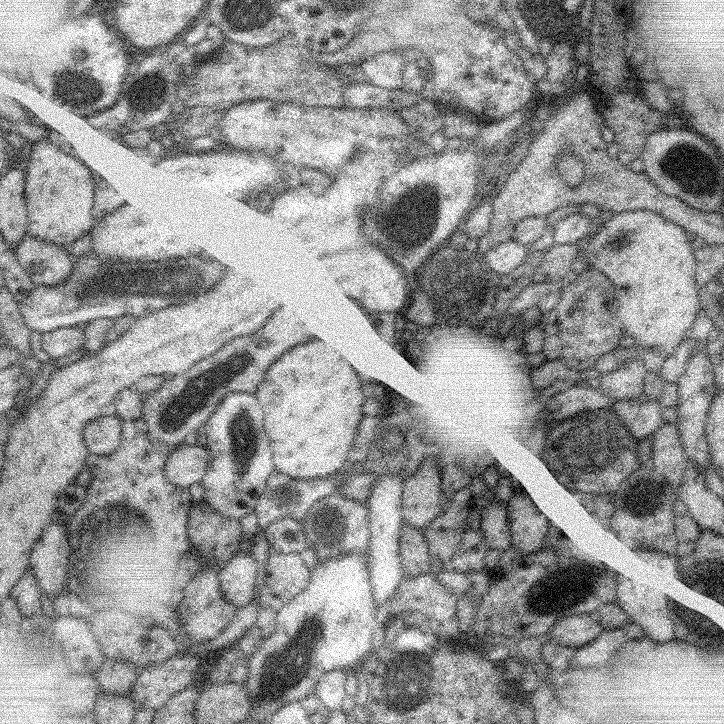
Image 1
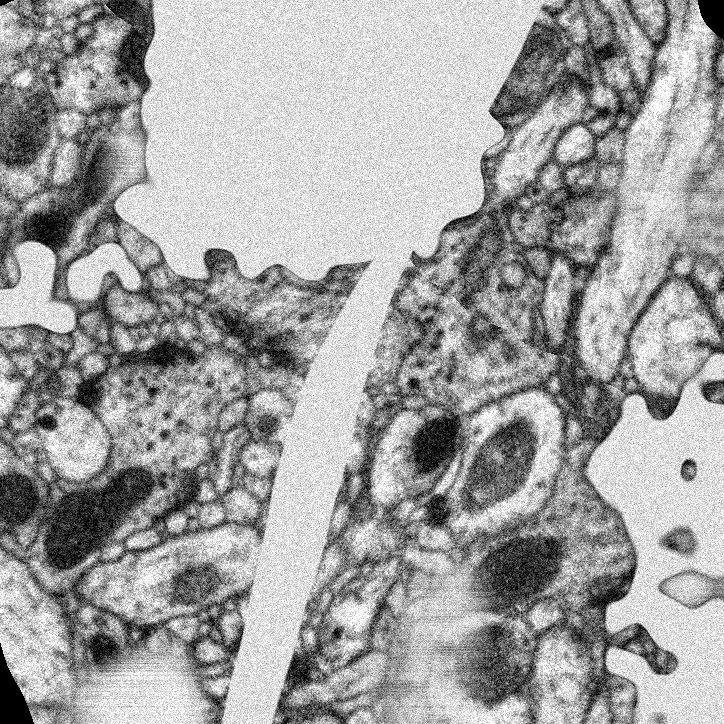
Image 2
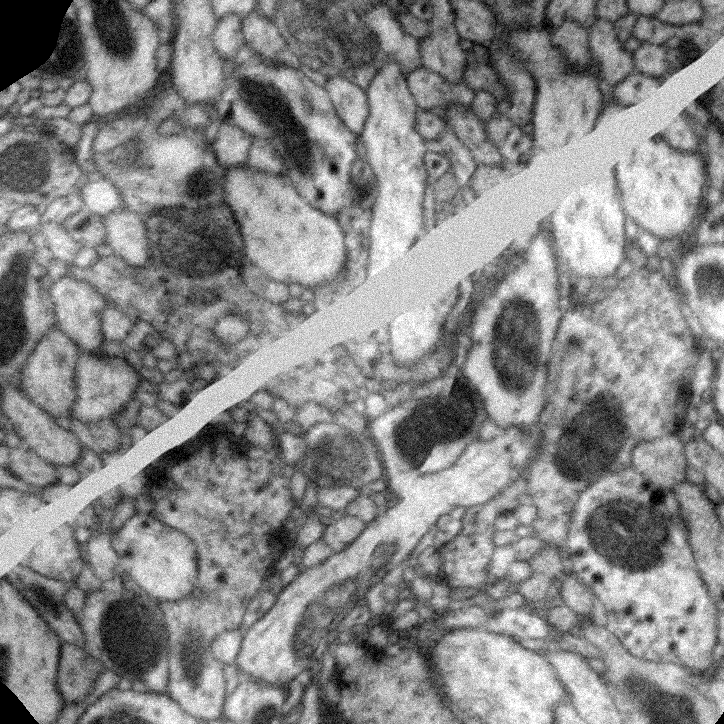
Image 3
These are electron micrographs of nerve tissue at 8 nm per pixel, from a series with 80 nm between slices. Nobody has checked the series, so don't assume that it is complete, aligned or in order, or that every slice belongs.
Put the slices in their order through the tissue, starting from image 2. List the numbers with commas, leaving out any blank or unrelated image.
2, 3, 1

